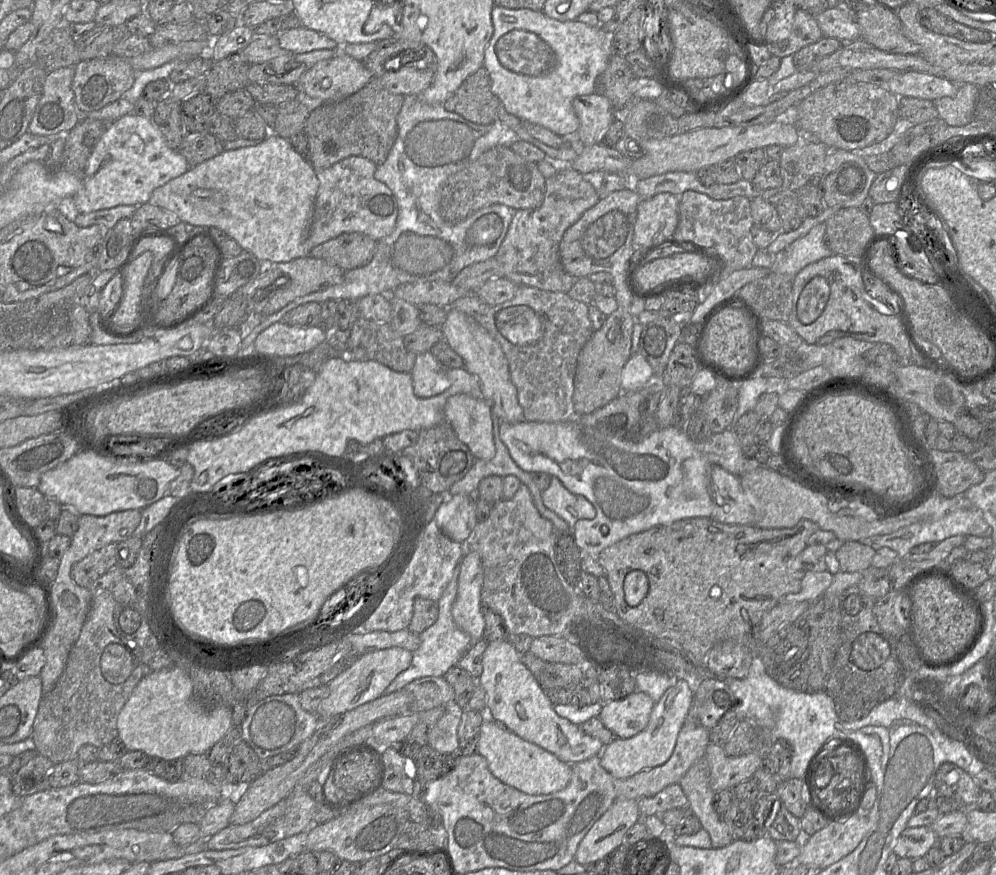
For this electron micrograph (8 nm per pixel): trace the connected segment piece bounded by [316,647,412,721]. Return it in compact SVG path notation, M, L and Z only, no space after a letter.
M390 647L362 654L349 668L327 684L329 695L319 703L316 715L322 721L330 720L332 717L381 697L396 676L409 667L411 660L412 652L400 647Z

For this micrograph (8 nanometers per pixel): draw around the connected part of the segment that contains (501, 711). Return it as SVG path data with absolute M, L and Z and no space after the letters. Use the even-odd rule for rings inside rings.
M496 640L489 642L482 655L483 670L477 679L486 693L485 713L492 720L501 724L509 731L522 739L533 743L542 749L552 753L561 761L573 765L601 754L605 745L582 731L580 725L575 725L569 720L560 717L553 708L552 702L546 696L530 670L523 664L519 653L509 640Z

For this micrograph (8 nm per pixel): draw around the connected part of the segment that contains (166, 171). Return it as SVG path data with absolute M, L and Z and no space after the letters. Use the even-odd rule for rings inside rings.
M127 114L109 123L82 170L82 188L74 195L74 213L148 203L153 191L189 170L186 159L168 147L151 118Z

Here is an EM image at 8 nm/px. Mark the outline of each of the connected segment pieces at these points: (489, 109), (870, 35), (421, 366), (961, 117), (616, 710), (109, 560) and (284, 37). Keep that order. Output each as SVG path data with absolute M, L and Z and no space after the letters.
M484 67L467 77L460 87L442 104L466 120L488 125L497 119L500 100L491 91L491 78Z
M883 4L855 13L861 38L874 47L898 54L919 54L918 46L904 33L895 10Z
M430 351L417 355L414 366L411 370L415 395L419 398L430 398L446 391L451 383L446 375L445 369L451 368L443 367Z
M960 84L954 96L934 101L938 116L948 126L965 126L974 118L974 108L979 87L975 84Z
M636 690L624 698L603 703L599 718L614 737L628 739L646 728L654 704L649 695Z
M109 543L75 563L71 569L73 581L82 587L90 587L96 579L116 566L117 544Z
M303 26L281 31L278 34L278 40L281 48L294 54L338 48L338 44L325 34Z

